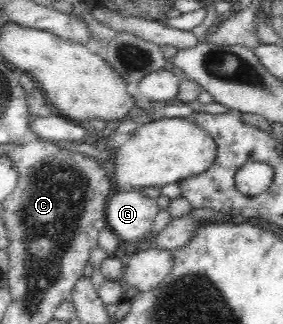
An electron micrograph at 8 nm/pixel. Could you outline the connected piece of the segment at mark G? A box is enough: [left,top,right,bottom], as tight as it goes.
[106,190,158,240]

